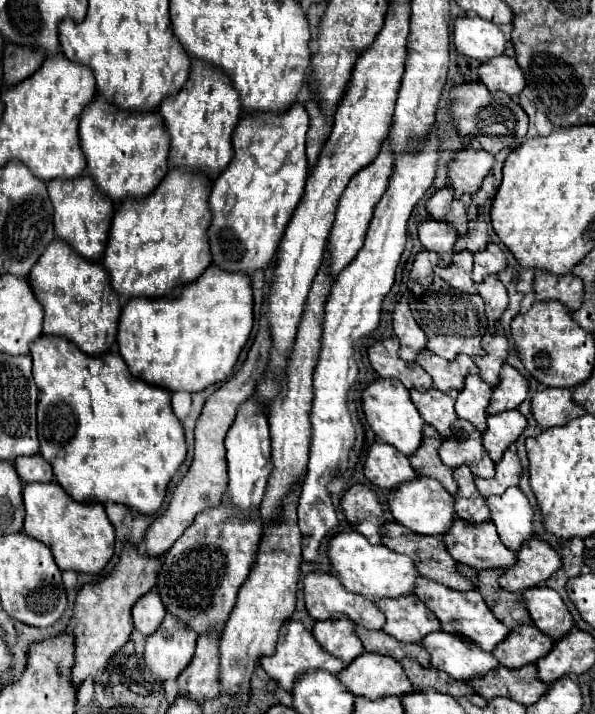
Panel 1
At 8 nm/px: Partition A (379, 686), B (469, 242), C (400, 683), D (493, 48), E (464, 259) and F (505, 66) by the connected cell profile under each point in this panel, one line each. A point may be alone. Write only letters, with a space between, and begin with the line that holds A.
A C
B
D
E
F

